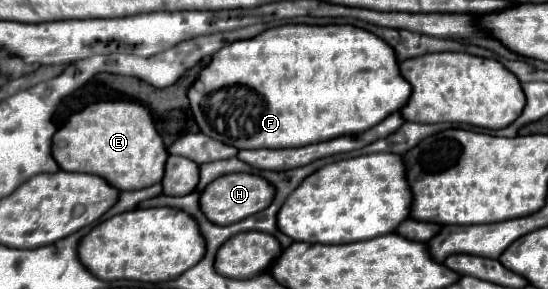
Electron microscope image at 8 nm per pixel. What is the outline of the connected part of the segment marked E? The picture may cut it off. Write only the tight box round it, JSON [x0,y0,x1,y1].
[51,101,169,191]

